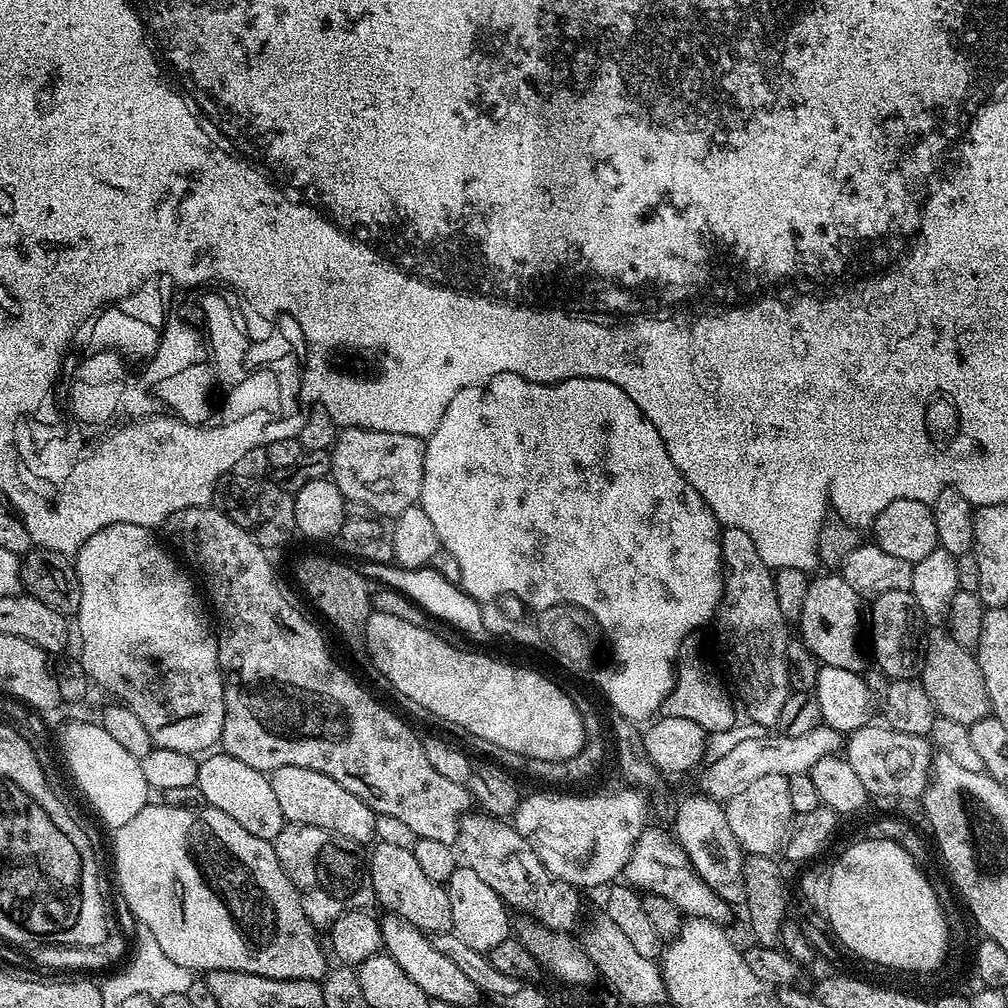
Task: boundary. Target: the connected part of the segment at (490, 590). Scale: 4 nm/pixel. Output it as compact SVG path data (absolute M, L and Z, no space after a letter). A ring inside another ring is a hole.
M503 372L494 378L485 380L483 384L475 384L469 388L458 390L458 394L454 394L454 398L450 398L450 406L444 408L442 414L442 422L438 422L438 426L432 435L427 437L426 447L424 450L424 477L422 478L422 486L420 487L420 499L418 501L420 507L426 510L426 514L430 517L430 522L434 525L434 531L438 533L440 539L440 547L446 549L455 557L461 571L460 588L468 593L473 599L479 596L493 596L495 592L520 592L520 596L524 596L524 600L529 600L531 604L552 604L556 602L554 610L540 606L536 614L524 614L522 618L516 620L506 620L506 638L509 641L517 640L520 644L529 644L532 648L541 648L544 652L549 652L558 663L564 668L576 674L584 674L596 688L604 688L604 692L608 695L608 700L613 705L615 711L620 712L626 718L643 722L647 716L655 717L660 712L660 707L664 699L670 694L673 684L676 683L676 670L678 667L678 657L680 655L680 647L684 645L684 639L693 635L704 623L711 621L716 614L716 608L720 604L720 599L724 593L724 555L720 549L720 534L722 525L717 520L716 515L706 506L703 497L700 496L696 486L690 482L686 482L686 478L674 466L674 462L670 458L670 454L666 450L666 446L662 442L662 438L658 434L658 430L649 422L647 415L642 411L639 404L634 402L634 398L630 394L626 394L626 390L620 390L612 387L611 384L596 383L596 381L569 381L562 380L559 382L541 382L539 380L528 380L519 372Z

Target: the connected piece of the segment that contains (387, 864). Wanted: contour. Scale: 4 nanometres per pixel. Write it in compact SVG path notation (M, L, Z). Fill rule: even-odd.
M379 842L373 843L371 848L372 857L369 855L366 863L374 886L375 903L381 904L385 913L400 916L422 933L452 931L454 913L450 910L447 887L431 880L418 867L412 850L401 850L398 846L386 846Z

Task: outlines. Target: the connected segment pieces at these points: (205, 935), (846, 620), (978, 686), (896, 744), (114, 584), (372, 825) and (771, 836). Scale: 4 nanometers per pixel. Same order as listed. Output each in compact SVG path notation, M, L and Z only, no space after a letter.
M165 804L144 807L141 812L134 814L134 818L130 818L130 822L115 829L114 836L116 836L116 880L120 883L124 904L136 915L135 919L139 923L147 925L148 929L151 929L155 940L162 946L162 951L173 962L191 970L198 970L198 968L231 970L258 974L264 978L274 978L275 980L323 981L326 967L324 968L324 952L320 949L319 942L316 941L317 929L308 920L296 885L293 884L292 879L288 877L286 870L281 866L273 841L263 840L257 838L255 834L250 834L250 830L238 826L238 822L234 822L234 818L230 818L230 814L222 814L222 810L217 808L182 810L181 808L171 808Z
M824 574L811 581L806 590L806 602L802 602L802 614L798 621L799 639L813 652L821 665L863 673L864 656L856 635L860 632L861 593L846 582L843 575Z
M933 627L927 633L926 647L922 652L922 683L939 715L966 725L990 715L988 687L975 655L958 642L954 642L951 632L943 627Z
M869 722L851 733L846 740L846 759L858 774L869 797L893 796L896 800L923 797L932 775L934 749L925 737L894 730L883 723Z
M111 524L95 532L82 545L79 552L75 553L76 573L82 586L82 602L78 613L78 621L80 620L80 652L78 652L78 659L83 662L88 675L99 687L101 684L106 691L113 692L116 695L113 697L122 698L123 703L131 707L132 713L140 719L142 726L146 726L155 747L204 754L220 744L220 735L224 729L224 717L226 715L224 707L226 680L220 667L218 636L214 628L212 632L207 618L204 617L203 610L200 609L200 600L196 597L195 586L188 581L187 574L176 565L175 558L152 535L153 533L149 529L137 524Z
M282 766L270 773L268 781L274 790L274 798L278 798L278 806L282 806L285 821L324 828L357 846L367 845L375 837L377 813L366 806L366 802L350 794L350 790L334 782L334 778L302 766Z
M766 774L766 778L757 778L724 804L724 813L730 822L730 830L734 830L734 838L738 838L747 855L775 857L783 849L794 819L788 777Z

